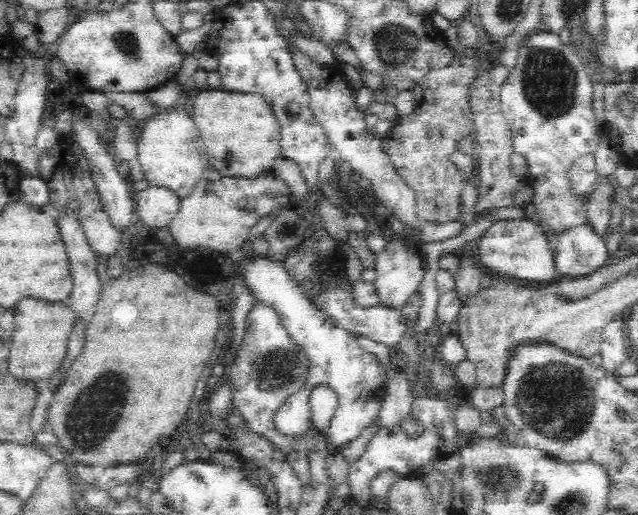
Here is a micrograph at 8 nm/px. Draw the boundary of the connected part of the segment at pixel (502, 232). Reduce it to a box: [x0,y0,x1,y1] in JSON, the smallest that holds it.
[478,219,557,281]

